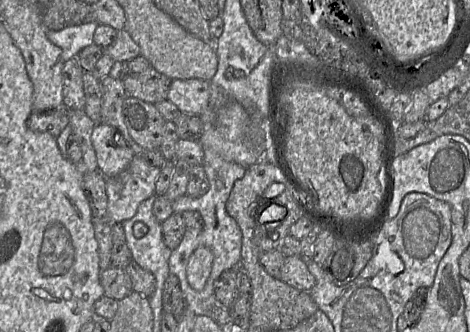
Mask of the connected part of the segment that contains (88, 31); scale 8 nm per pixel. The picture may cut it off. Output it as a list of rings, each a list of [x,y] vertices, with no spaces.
[[[89,22],[74,26],[68,26],[62,30],[47,30],[48,39],[61,48],[62,58],[67,61],[73,57],[77,57],[79,52],[94,44],[94,33],[99,25],[98,22]]]

